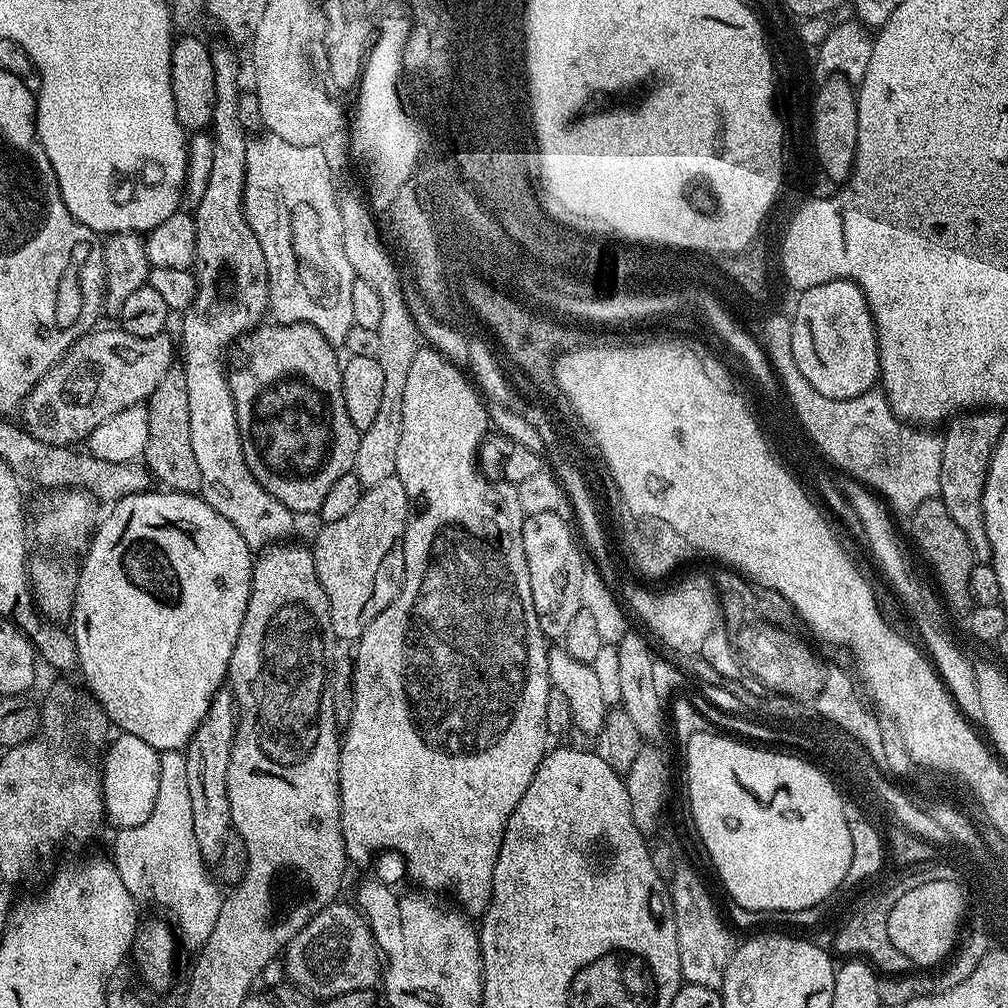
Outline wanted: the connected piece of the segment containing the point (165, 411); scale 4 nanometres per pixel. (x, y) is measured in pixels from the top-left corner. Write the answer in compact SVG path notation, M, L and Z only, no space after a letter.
M173 366L168 369L162 382L146 401L150 434L144 447L143 459L146 467L152 473L157 485L174 492L200 491L200 471L198 462L194 462L194 446L190 446L190 398L186 398L186 378L184 369Z

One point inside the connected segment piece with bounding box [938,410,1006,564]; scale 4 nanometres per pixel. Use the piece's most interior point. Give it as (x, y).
(972, 434)

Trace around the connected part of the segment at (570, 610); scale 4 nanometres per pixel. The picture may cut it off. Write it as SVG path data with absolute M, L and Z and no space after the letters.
M559 511L525 515L522 526L522 546L526 554L526 566L530 570L534 614L538 614L538 626L552 642L563 641L574 614L582 611L580 599L584 596L584 560L580 557L582 548L574 535L573 525L568 525L560 516Z

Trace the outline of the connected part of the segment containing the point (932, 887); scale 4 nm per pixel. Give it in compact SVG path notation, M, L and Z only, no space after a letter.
M955 880L925 882L904 902L898 903L895 914L890 918L888 936L896 940L899 947L905 947L906 958L910 958L913 966L921 964L921 969L928 970L931 964L938 963L940 959L943 961L956 948L961 935L960 923L964 918L966 920L963 891L965 889Z

